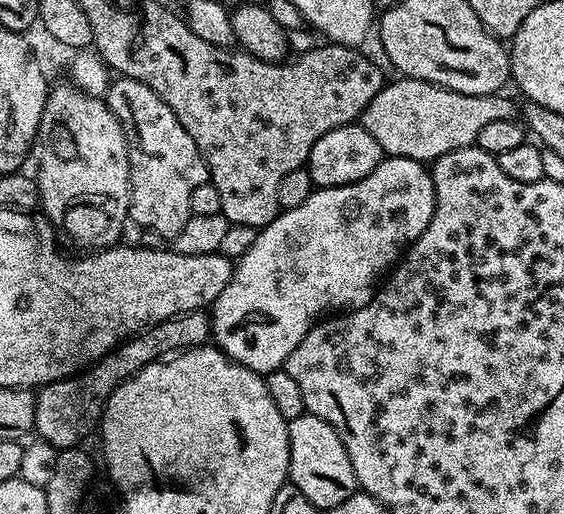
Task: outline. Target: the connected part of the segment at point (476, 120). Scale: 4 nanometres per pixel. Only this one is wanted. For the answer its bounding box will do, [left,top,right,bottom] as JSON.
[359,79,519,162]

